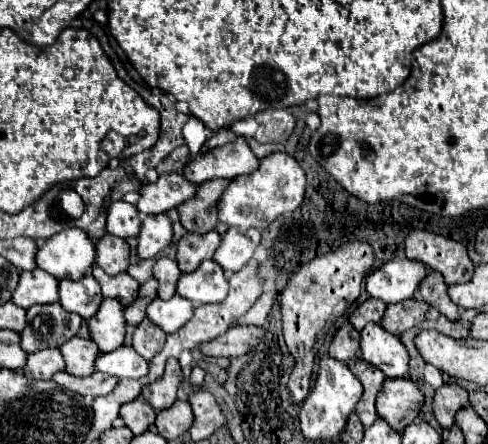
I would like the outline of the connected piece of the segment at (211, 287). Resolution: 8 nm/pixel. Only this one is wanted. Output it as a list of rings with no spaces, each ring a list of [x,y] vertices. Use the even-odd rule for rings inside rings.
[[[203,261],[193,273],[183,273],[177,283],[177,293],[189,299],[193,305],[221,303],[229,293],[229,283],[223,275],[223,267],[215,261]]]

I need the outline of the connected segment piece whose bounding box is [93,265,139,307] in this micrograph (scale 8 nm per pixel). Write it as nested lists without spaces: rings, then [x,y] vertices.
[[[95,265],[95,267],[93,267],[93,277],[101,283],[103,297],[119,299],[119,303],[123,303],[123,307],[131,305],[131,303],[139,297],[139,281],[135,281],[129,273],[109,277],[103,269],[99,269],[99,267]]]

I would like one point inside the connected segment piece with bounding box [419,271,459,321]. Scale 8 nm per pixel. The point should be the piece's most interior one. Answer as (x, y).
(433, 290)

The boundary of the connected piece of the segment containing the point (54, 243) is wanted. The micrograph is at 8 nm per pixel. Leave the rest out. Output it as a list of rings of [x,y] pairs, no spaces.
[[[65,229],[39,247],[37,267],[45,269],[57,279],[79,281],[89,267],[95,265],[95,243],[91,237],[77,229]]]

